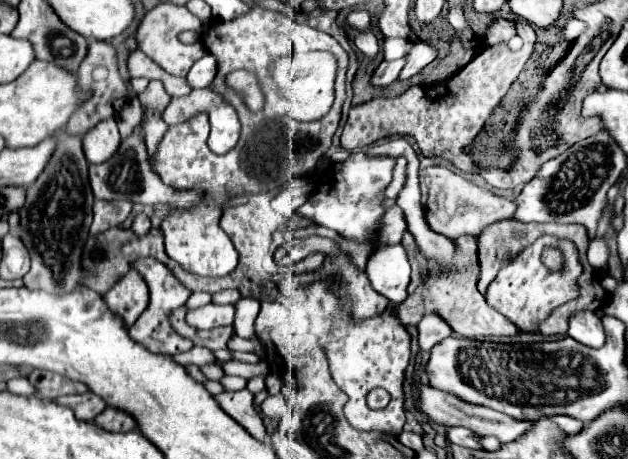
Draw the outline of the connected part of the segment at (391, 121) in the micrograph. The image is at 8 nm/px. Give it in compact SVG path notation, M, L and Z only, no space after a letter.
M517 23L517 33L523 39L523 47L513 53L507 43L486 46L479 55L455 73L451 79L431 87L411 87L403 95L393 99L371 99L357 107L351 107L345 129L341 133L341 147L347 151L363 149L389 135L415 137L423 157L443 157L461 171L473 171L475 165L465 153L465 147L477 137L493 109L518 78L523 65L533 53L535 29L529 23Z

